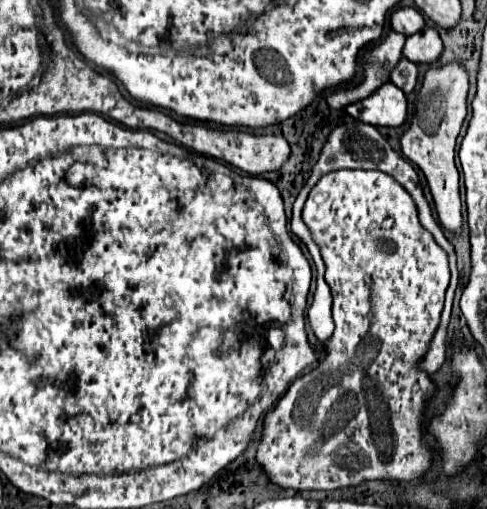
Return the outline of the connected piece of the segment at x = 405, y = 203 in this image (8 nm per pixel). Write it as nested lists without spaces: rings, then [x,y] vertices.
[[[331,171],[325,173],[317,185],[311,189],[305,207],[303,207],[303,221],[313,233],[315,243],[321,249],[323,261],[327,265],[325,271],[325,281],[331,287],[333,295],[333,321],[335,321],[335,333],[327,341],[327,357],[325,361],[313,369],[311,373],[299,377],[293,381],[293,385],[287,389],[283,399],[277,403],[277,409],[269,411],[265,417],[265,427],[263,427],[263,441],[259,443],[257,449],[257,461],[269,475],[273,483],[285,489],[325,489],[333,491],[339,487],[351,487],[359,485],[363,479],[397,479],[397,481],[411,481],[415,477],[421,477],[429,465],[431,465],[431,449],[423,445],[421,441],[421,429],[419,421],[425,409],[425,399],[433,391],[433,383],[427,377],[425,371],[417,369],[417,361],[423,357],[423,353],[429,347],[429,341],[439,325],[439,315],[443,309],[443,299],[445,299],[445,289],[449,285],[449,265],[447,265],[447,253],[435,243],[429,231],[425,231],[417,219],[417,209],[411,199],[411,195],[391,177],[385,175],[383,171]]]

